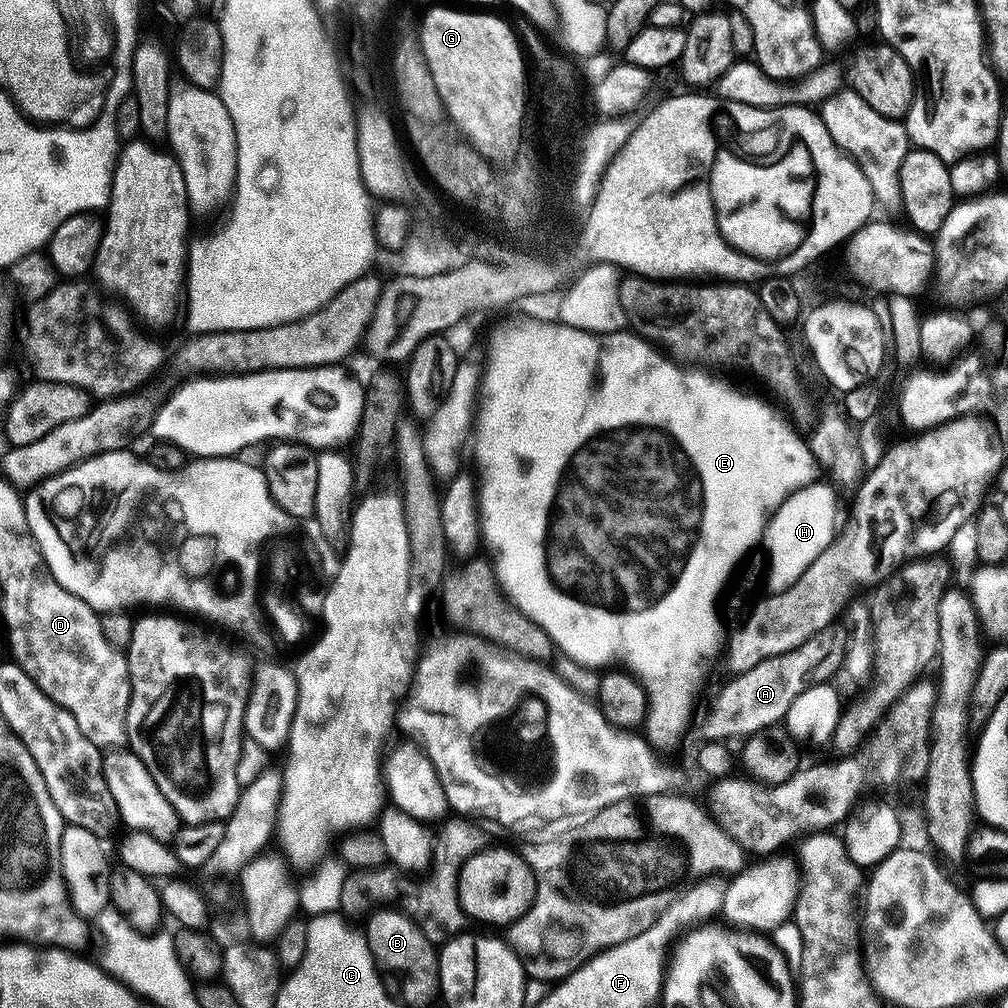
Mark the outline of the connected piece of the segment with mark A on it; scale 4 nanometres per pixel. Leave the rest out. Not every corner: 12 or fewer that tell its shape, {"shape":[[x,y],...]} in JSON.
{"shape":[[833,626],[737,672],[704,740],[779,725],[798,694],[831,681],[850,633]]}

